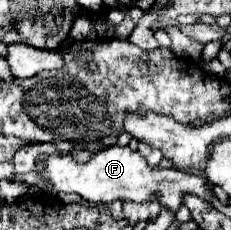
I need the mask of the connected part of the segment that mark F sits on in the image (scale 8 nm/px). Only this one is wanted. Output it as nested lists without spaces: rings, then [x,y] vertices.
[[[110,147],[102,149],[98,155],[94,155],[88,163],[76,163],[70,155],[64,157],[50,157],[46,155],[44,159],[44,171],[40,173],[46,177],[52,187],[48,193],[58,195],[58,193],[78,193],[82,199],[90,203],[112,203],[112,201],[158,201],[164,209],[176,213],[182,207],[184,195],[196,195],[204,199],[206,203],[212,205],[212,187],[206,181],[206,177],[198,173],[188,173],[180,169],[162,169],[162,167],[152,167],[142,159],[138,151],[132,151],[130,147]]]

